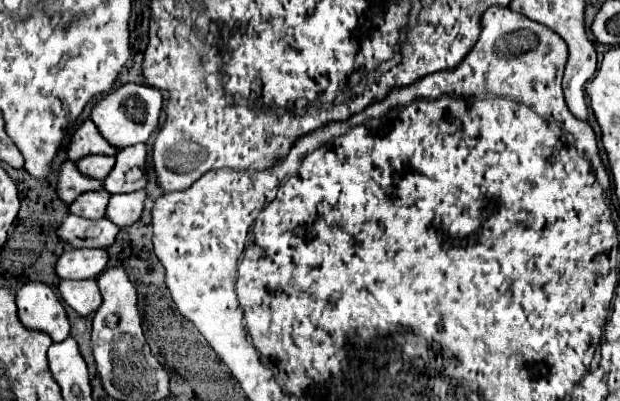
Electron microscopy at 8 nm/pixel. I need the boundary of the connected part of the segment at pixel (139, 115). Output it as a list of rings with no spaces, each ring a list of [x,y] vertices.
[[[125,83],[119,89],[111,89],[109,95],[103,97],[93,107],[89,119],[95,123],[95,127],[111,147],[123,149],[129,145],[147,143],[147,139],[157,127],[161,107],[163,107],[163,95],[157,89],[151,89],[147,85],[137,85],[137,83]]]

